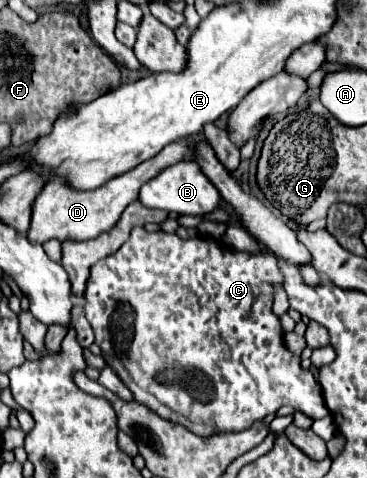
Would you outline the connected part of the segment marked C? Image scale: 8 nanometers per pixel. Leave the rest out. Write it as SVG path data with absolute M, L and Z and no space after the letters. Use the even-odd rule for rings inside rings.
M142 226L132 228L128 242L116 250L116 254L110 254L108 258L102 258L92 266L92 274L88 278L86 286L86 318L94 328L96 344L102 348L102 356L106 364L120 376L120 380L134 392L136 402L148 406L152 412L156 412L162 418L168 418L172 422L178 422L192 430L198 436L210 436L216 432L228 432L228 430L244 430L252 426L256 420L262 420L264 416L276 412L280 406L288 404L294 410L304 412L312 420L324 418L330 414L328 406L324 406L324 396L320 390L320 384L314 380L310 370L302 370L300 356L294 356L284 346L284 332L280 318L272 312L272 284L280 282L280 270L276 266L276 258L270 254L248 254L232 250L230 246L224 246L218 240L212 238L188 238L182 240L176 234L166 232L148 232Z

